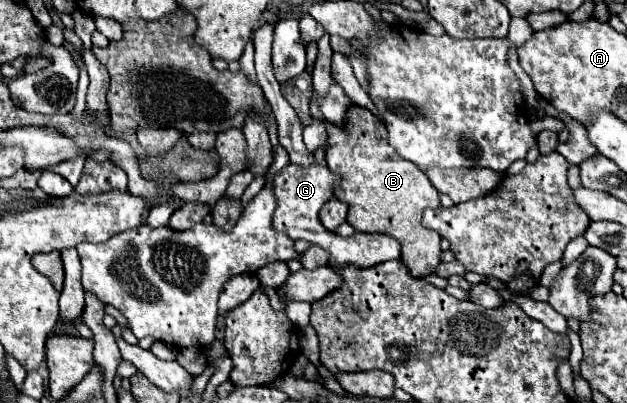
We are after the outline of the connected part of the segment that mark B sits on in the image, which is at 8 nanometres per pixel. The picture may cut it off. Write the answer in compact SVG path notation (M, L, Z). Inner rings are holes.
M352 105L346 115L346 127L336 127L332 123L324 123L328 129L328 147L326 147L326 165L328 169L342 175L342 181L334 187L334 197L348 203L348 223L356 231L364 233L386 233L400 241L402 245L402 263L410 269L414 277L426 277L436 271L436 267L442 263L440 255L440 235L432 229L426 229L422 225L422 213L428 207L440 207L440 195L428 181L428 177L406 159L400 159L392 147L388 147L388 141L384 139L384 125L380 129L380 121L360 105Z

